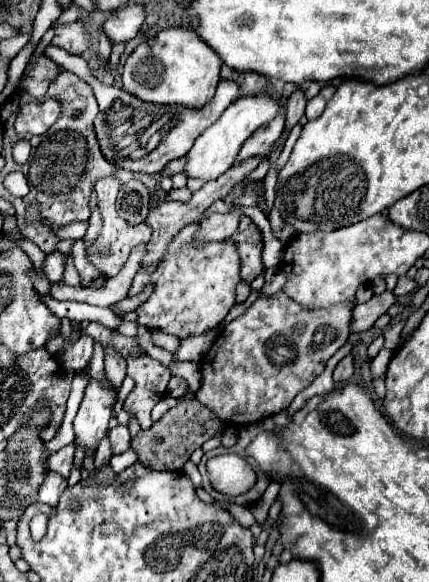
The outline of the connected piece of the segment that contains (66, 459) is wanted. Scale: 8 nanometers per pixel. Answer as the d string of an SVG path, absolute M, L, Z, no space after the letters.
M74 443L62 447L60 451L52 453L48 457L48 469L54 471L54 473L60 473L62 477L68 477L70 475L70 469L72 469L72 461L74 461Z

